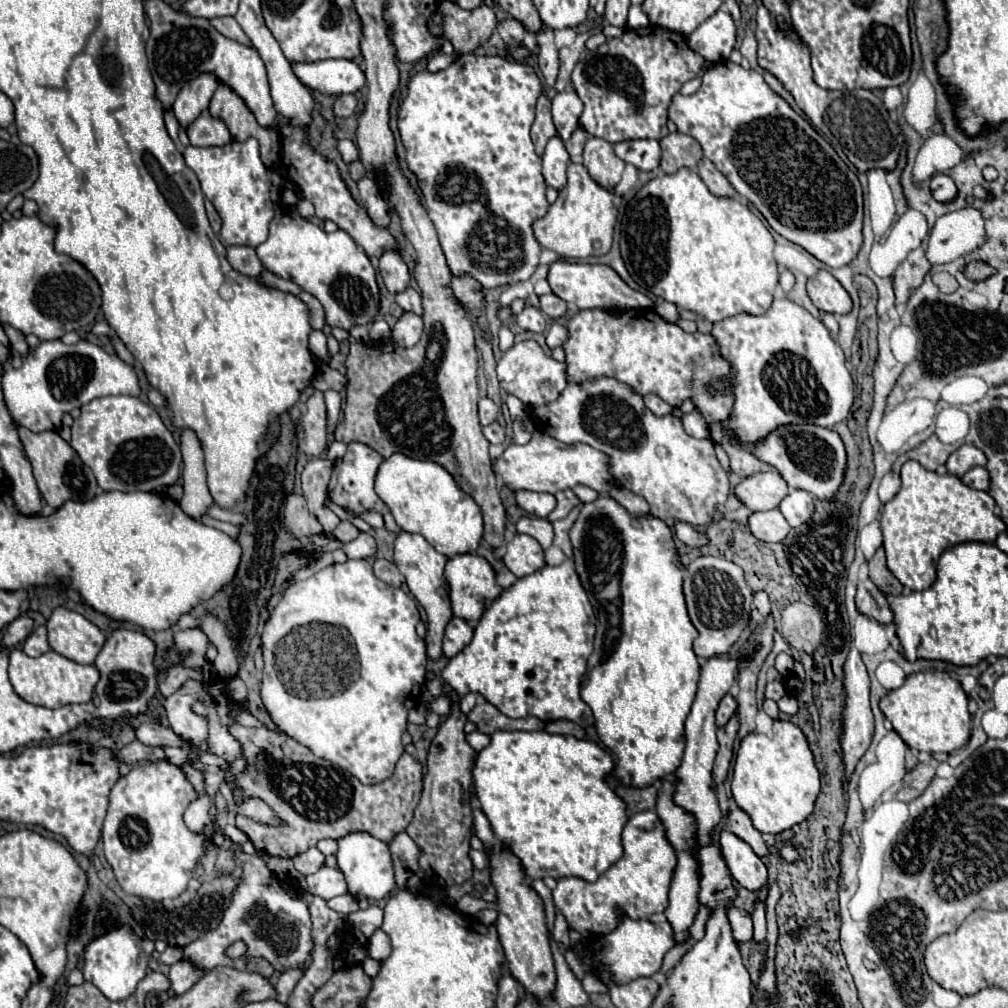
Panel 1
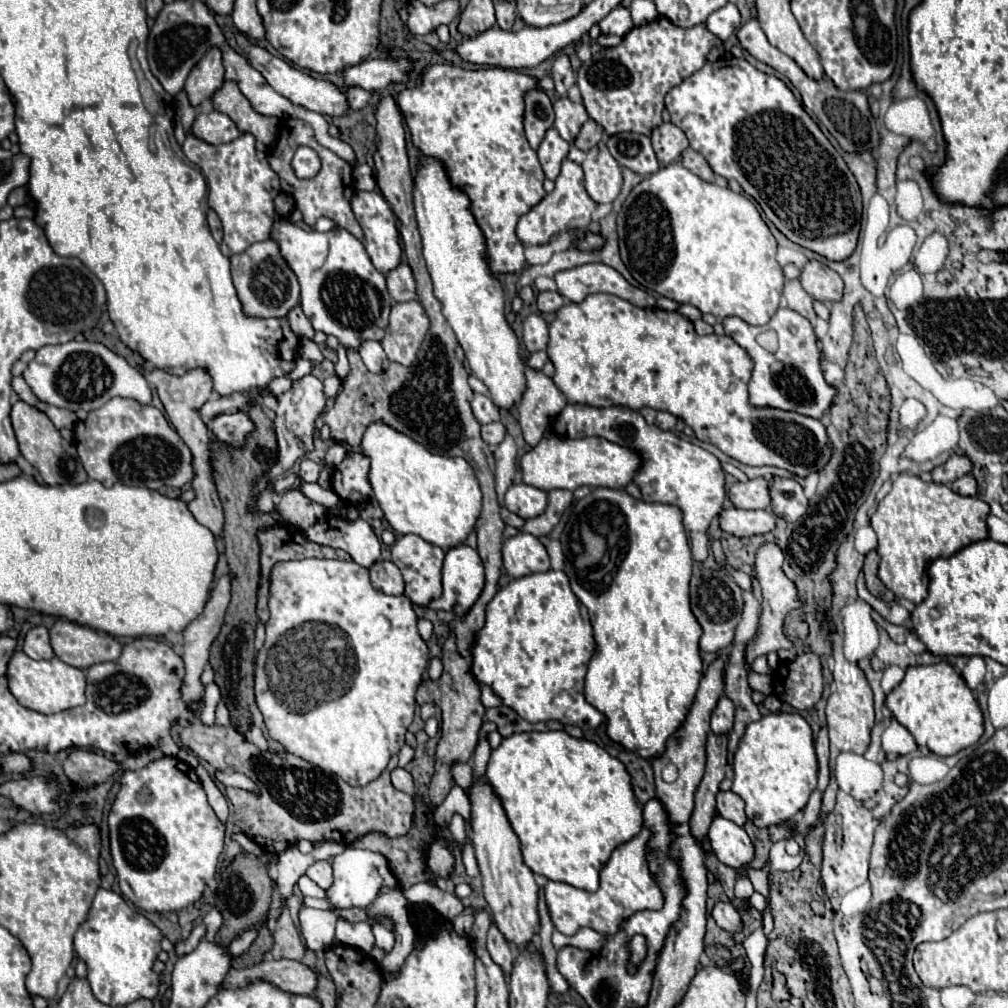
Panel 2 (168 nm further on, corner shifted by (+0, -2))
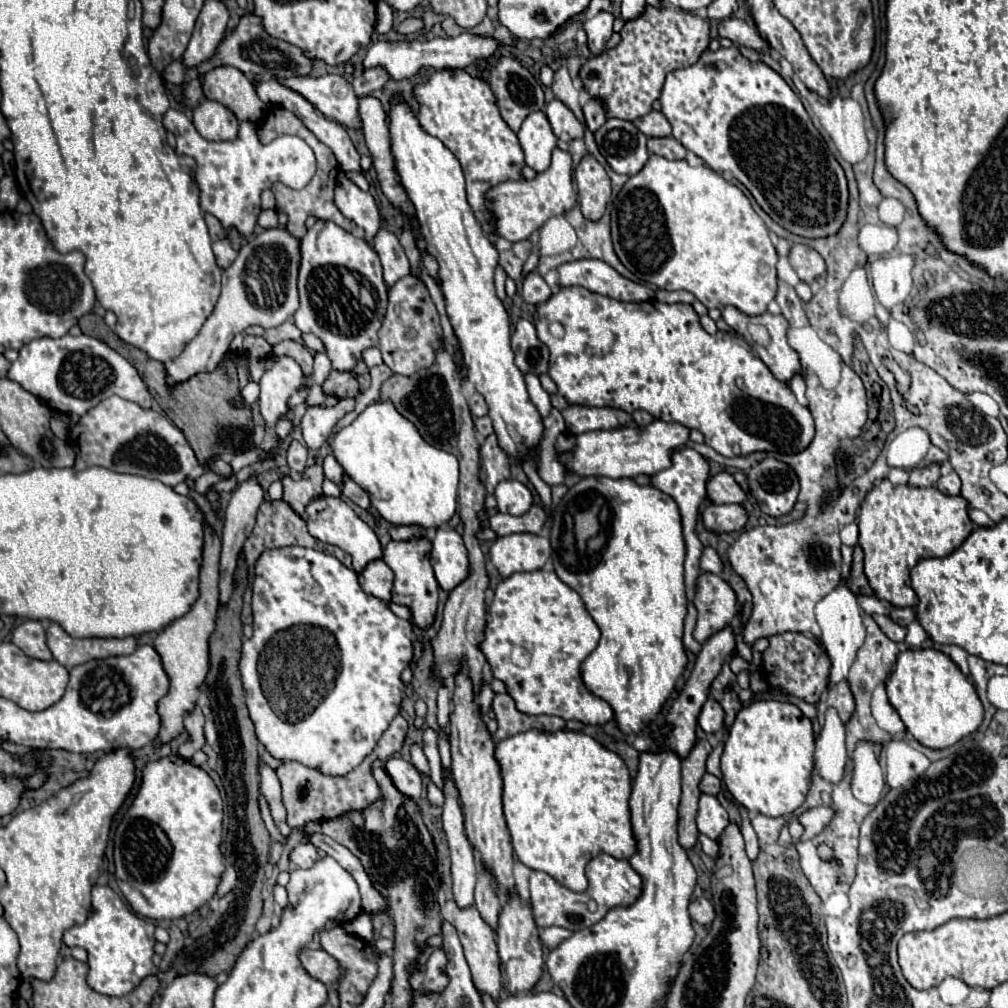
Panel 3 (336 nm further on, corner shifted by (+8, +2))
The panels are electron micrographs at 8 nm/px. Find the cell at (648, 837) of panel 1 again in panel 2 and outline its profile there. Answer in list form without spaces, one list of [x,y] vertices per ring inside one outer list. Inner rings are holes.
[[[642,826],[632,840],[620,844],[600,872],[600,888],[596,892],[586,892],[570,884],[550,880],[544,894],[556,930],[566,936],[574,936],[580,928],[588,926],[600,934],[614,936],[618,926],[622,926],[622,922],[626,922],[632,914],[640,910],[662,910],[662,890],[654,886],[654,878],[650,878],[650,870],[646,870],[646,842],[650,842],[650,830]]]

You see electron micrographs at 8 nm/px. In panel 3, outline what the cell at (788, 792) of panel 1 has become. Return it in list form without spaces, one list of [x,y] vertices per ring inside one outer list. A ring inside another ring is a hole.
[[[756,700],[744,706],[724,742],[724,786],[736,802],[764,816],[786,816],[800,808],[808,796],[814,772],[814,728],[810,718],[792,702]]]

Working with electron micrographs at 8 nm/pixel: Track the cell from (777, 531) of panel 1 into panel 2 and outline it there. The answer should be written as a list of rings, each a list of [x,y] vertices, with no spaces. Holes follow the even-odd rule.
[[[730,508],[720,514],[722,530],[734,536],[756,536],[768,534],[776,528],[776,518],[770,510],[740,510]]]

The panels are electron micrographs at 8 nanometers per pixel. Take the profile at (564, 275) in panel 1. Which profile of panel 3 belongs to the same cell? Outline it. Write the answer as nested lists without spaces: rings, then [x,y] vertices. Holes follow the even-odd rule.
[[[574,260],[558,266],[558,272],[560,286],[582,286],[620,302],[646,302],[654,298],[654,290],[624,278],[612,266],[606,266],[606,262]]]

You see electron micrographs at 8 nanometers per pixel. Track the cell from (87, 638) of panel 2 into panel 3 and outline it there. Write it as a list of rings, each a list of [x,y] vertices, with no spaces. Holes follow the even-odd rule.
[[[50,624],[46,630],[46,644],[62,666],[72,668],[88,660],[110,658],[118,654],[132,654],[138,648],[138,638],[72,638],[58,624]]]

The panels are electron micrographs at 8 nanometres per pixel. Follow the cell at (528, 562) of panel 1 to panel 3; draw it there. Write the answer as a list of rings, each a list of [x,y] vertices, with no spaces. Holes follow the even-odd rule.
[[[510,534],[496,538],[488,550],[490,562],[502,578],[522,570],[540,570],[550,560],[550,540],[538,534]]]

